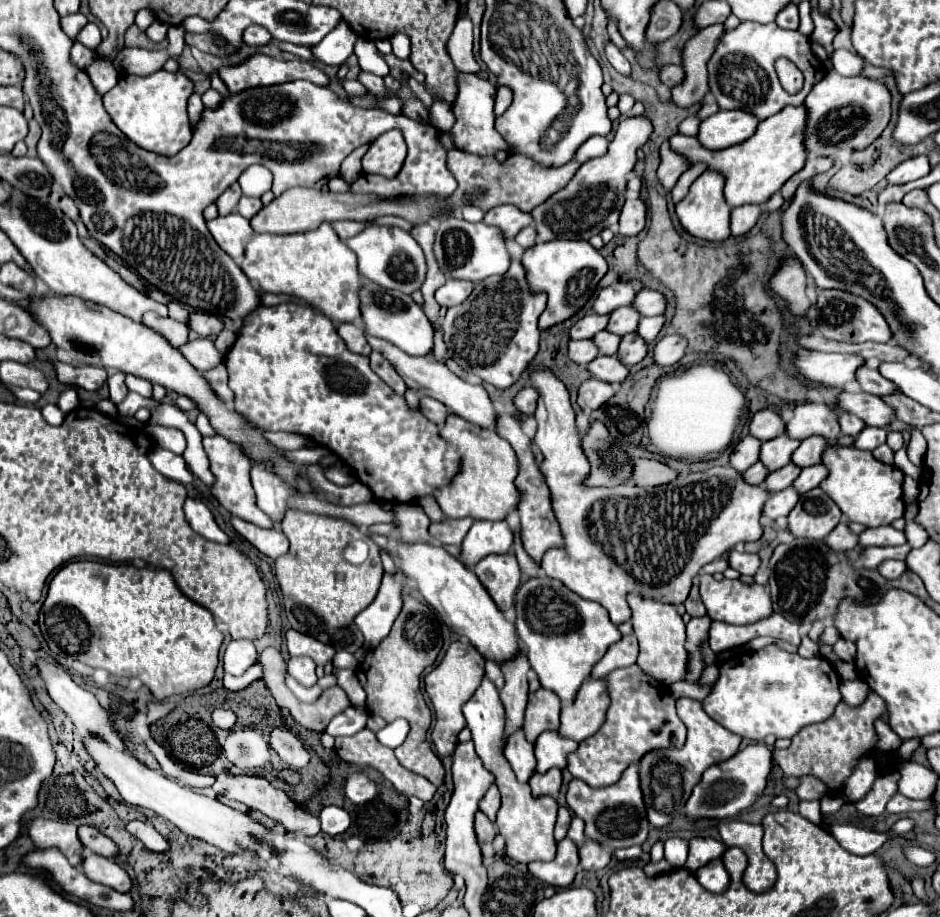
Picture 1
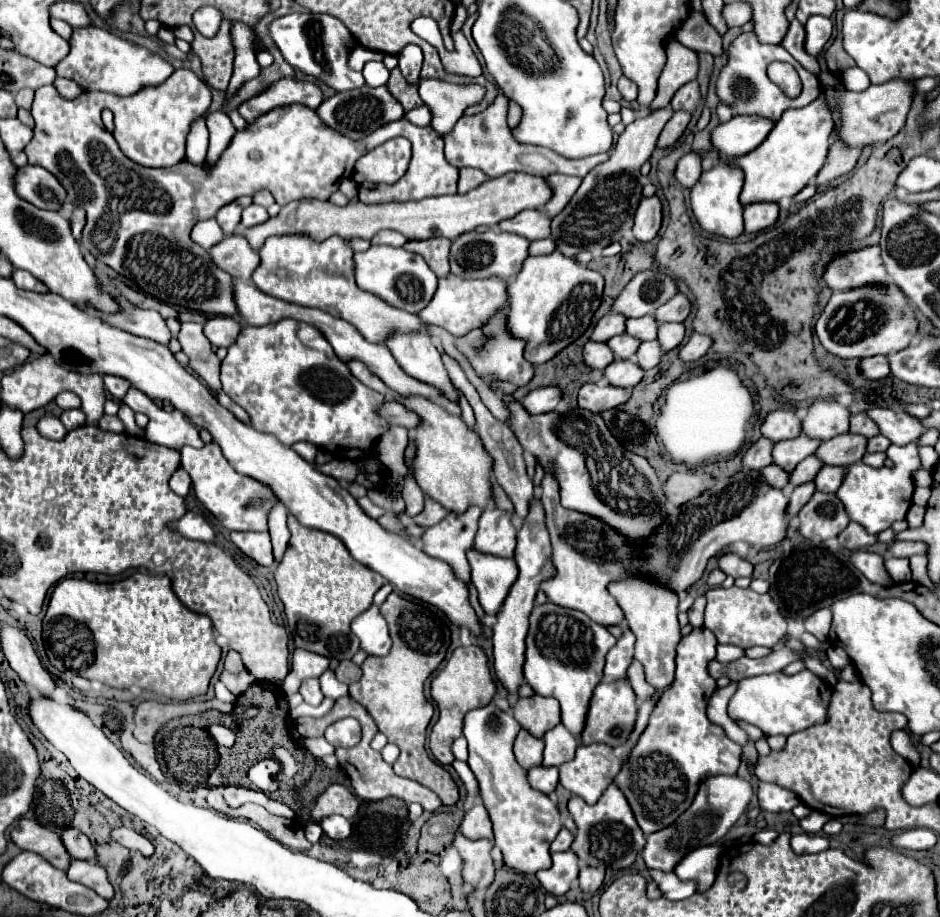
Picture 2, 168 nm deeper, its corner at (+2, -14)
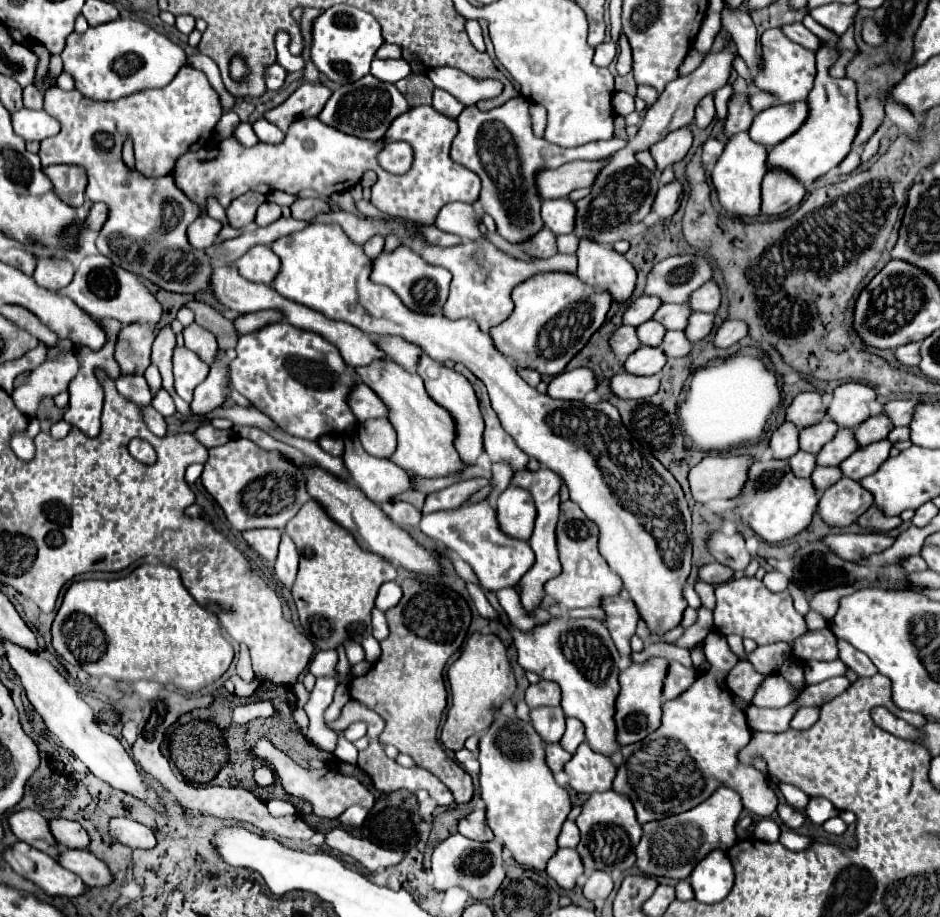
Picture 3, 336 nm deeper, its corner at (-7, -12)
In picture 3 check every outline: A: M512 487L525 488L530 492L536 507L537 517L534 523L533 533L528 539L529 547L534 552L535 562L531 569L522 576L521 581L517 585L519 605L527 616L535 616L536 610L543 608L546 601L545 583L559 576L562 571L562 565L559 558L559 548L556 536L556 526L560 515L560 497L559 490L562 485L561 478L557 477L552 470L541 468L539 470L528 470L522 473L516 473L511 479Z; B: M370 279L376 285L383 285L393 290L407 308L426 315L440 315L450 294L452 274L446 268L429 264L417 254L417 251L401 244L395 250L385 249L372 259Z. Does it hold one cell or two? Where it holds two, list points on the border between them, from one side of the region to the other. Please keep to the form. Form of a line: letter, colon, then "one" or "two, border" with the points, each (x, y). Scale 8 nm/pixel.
A: one
B: one

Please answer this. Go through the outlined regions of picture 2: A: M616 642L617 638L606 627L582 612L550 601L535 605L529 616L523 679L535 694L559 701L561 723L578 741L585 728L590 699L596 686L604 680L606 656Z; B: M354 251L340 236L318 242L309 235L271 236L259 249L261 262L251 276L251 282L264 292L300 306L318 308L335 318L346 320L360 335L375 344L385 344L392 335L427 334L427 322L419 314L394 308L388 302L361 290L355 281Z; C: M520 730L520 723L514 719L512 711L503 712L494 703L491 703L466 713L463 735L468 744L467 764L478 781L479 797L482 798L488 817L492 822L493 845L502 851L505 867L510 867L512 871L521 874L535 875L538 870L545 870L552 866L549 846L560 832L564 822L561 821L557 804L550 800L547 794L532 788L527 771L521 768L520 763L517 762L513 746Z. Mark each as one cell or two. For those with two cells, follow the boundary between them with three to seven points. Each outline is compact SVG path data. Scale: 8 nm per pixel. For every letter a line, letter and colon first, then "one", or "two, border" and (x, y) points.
A: one
B: one
C: one

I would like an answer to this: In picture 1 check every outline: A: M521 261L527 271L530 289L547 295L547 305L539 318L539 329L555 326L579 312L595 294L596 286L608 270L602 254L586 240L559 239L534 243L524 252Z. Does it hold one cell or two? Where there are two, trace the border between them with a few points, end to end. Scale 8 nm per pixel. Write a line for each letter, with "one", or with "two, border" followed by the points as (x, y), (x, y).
A: one

